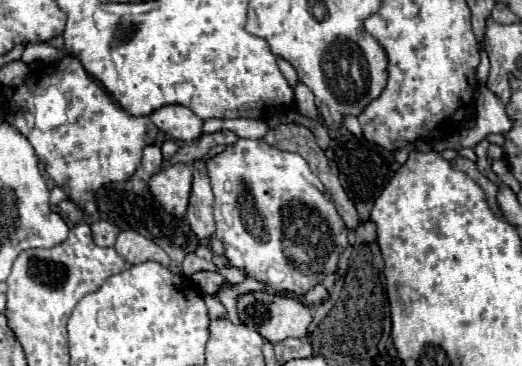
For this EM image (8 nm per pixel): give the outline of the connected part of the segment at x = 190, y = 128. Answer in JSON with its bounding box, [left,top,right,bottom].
[150,104,204,142]

